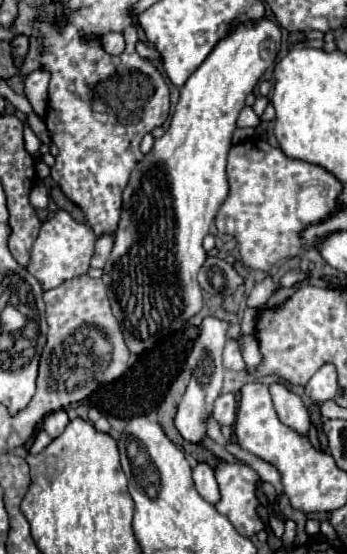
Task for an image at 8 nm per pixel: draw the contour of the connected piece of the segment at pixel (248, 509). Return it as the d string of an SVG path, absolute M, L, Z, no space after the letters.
M219 462L215 476L221 490L221 500L215 504L215 508L231 520L241 536L251 538L263 530L263 522L255 512L255 484L259 480L257 472L245 464Z

